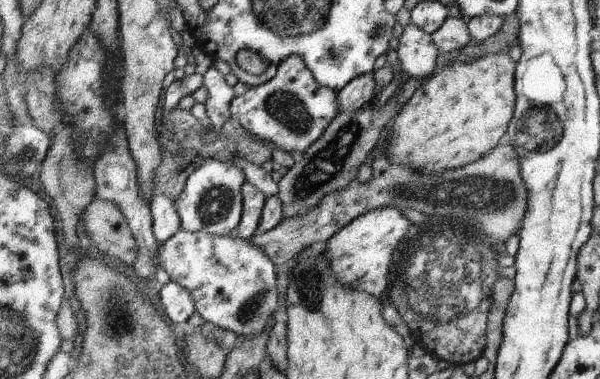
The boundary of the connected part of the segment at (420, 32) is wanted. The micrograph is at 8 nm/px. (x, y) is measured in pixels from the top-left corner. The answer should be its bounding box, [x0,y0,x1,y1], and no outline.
[394,22,440,80]

